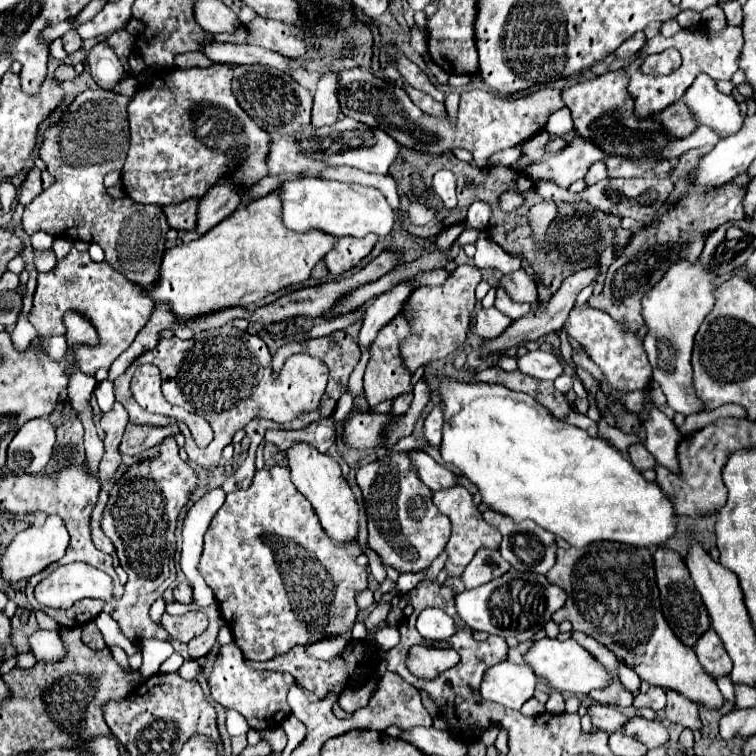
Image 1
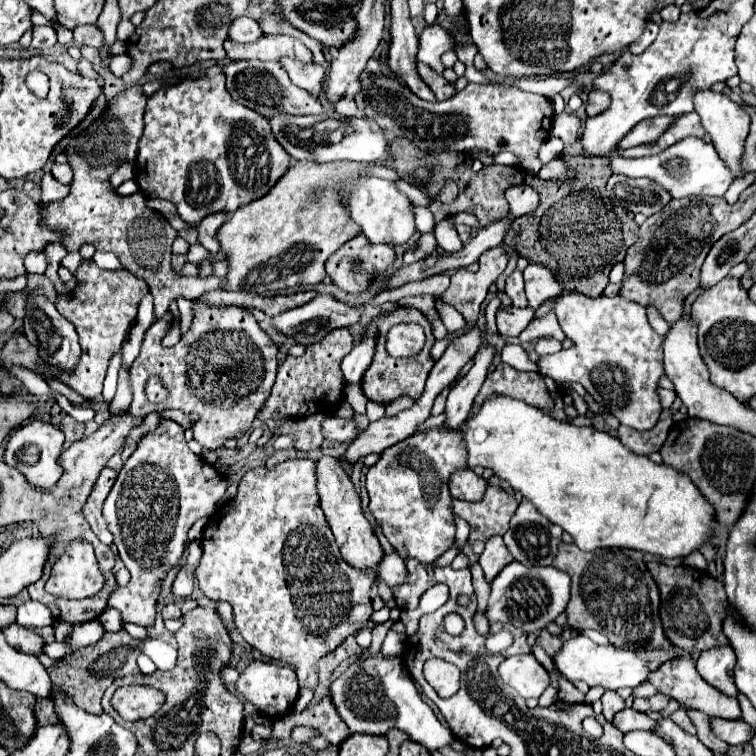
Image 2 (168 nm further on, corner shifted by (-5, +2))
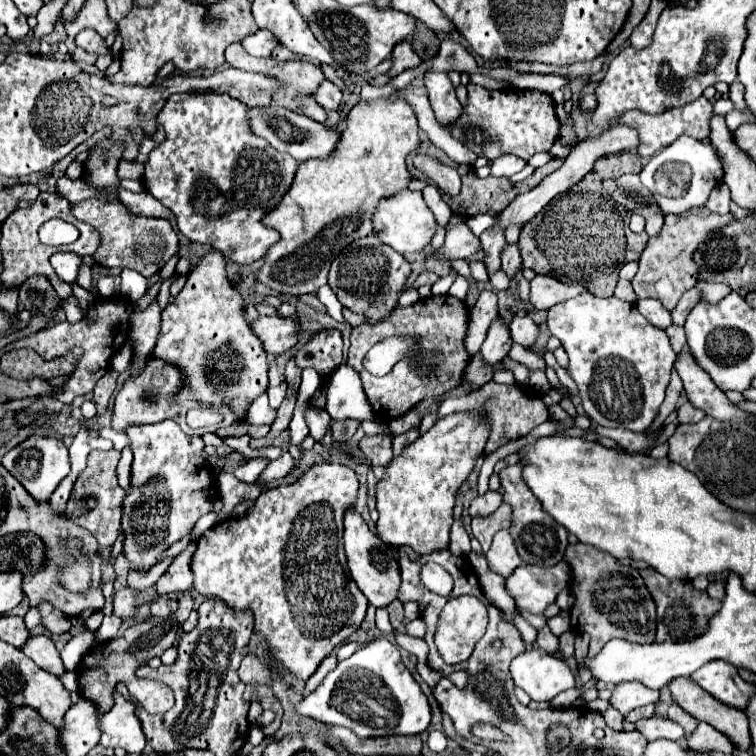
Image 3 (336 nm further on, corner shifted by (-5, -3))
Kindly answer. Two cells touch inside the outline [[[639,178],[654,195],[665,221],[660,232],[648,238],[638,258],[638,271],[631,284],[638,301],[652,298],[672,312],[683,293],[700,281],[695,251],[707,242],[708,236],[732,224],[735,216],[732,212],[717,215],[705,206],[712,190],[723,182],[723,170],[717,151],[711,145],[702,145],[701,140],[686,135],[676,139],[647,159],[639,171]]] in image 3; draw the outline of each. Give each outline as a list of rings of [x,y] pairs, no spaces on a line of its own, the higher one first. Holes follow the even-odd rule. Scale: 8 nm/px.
[[[683,135],[649,157],[639,171],[639,178],[654,195],[664,216],[680,215],[692,207],[705,206],[712,190],[723,182],[723,170],[717,151],[711,145],[702,145],[701,140]]]
[[[708,206],[692,207],[680,215],[666,215],[660,232],[648,238],[647,245],[638,258],[638,271],[631,279],[636,299],[655,299],[668,312],[672,312],[683,293],[688,291],[688,288],[697,286],[700,281],[699,267],[694,259],[695,251],[707,242],[708,236],[734,221],[735,216],[732,212],[717,215],[709,211]]]

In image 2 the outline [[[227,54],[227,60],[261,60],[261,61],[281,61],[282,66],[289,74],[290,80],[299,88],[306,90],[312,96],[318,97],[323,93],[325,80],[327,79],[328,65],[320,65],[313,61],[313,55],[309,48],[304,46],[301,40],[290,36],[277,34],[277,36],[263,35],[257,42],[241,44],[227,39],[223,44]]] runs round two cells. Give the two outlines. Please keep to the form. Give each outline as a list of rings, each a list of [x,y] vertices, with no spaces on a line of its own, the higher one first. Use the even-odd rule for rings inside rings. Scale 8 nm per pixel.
[[[280,34],[263,35],[262,38],[257,39],[257,42],[248,44],[227,39],[224,41],[223,48],[229,61],[281,61],[281,58],[287,57],[303,64],[313,62],[312,52],[301,40]]]
[[[287,57],[281,58],[281,64],[288,72],[293,84],[315,97],[323,93],[328,65],[320,65],[314,61],[309,64],[303,64],[302,62],[297,62],[296,59]]]

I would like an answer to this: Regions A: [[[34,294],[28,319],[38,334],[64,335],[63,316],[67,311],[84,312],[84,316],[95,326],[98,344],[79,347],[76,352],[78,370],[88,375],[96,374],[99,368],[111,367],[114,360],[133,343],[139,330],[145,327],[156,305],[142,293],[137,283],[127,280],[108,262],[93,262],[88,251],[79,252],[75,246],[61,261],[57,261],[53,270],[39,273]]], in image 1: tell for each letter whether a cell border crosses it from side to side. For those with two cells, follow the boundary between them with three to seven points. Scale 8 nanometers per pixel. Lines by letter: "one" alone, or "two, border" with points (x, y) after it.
A: one

